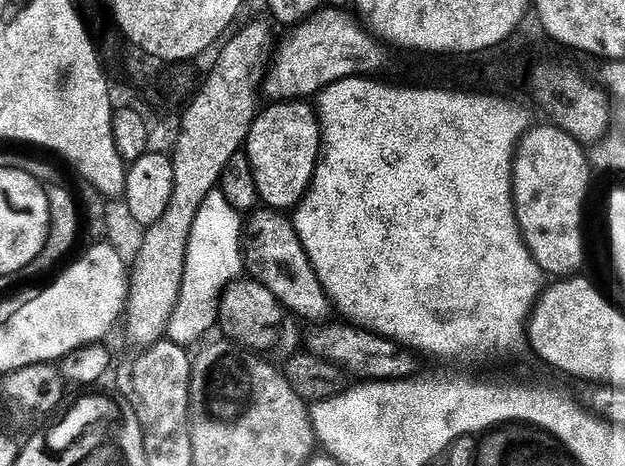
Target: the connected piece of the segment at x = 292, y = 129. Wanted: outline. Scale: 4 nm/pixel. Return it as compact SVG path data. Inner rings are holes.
M305 100L270 103L267 109L265 106L254 118L244 152L251 159L260 189L274 189L270 193L272 200L301 202L323 154L322 127L315 106Z

